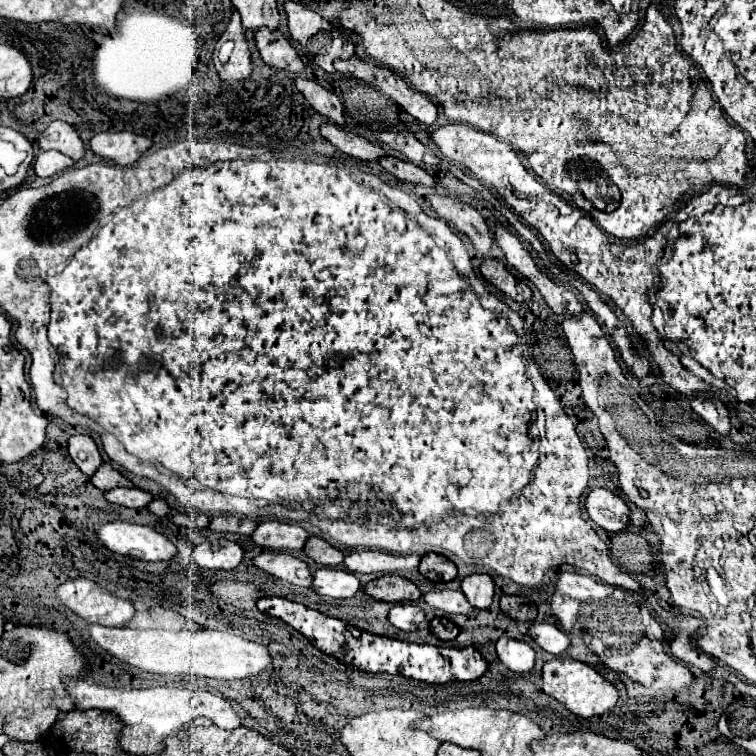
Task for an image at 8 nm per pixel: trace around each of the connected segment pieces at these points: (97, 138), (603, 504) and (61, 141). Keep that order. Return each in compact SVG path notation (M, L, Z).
M118 131L118 133L98 133L90 141L90 149L108 161L114 161L116 165L132 165L140 159L144 151L148 151L152 141L144 135Z
M592 489L586 497L586 511L598 527L610 533L624 531L630 521L630 507L608 489Z
M54 121L54 123L50 123L46 127L46 131L40 135L38 143L40 143L40 149L44 149L44 151L56 149L56 151L68 155L74 161L80 161L84 157L84 153L86 153L80 135L66 121Z

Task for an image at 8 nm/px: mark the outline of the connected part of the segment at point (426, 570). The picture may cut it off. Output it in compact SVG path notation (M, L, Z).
M428 553L422 557L420 561L420 573L430 579L430 581L452 581L456 579L458 571L456 565L452 561L448 561L444 555L440 553Z

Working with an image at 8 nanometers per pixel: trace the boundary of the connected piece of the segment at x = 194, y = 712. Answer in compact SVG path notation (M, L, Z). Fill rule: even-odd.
M72 681L68 685L68 693L76 699L76 709L100 709L100 711L116 711L120 721L124 723L120 747L132 755L152 755L160 753L164 747L164 739L174 735L182 725L190 723L196 717L210 719L216 727L232 731L240 727L240 717L232 709L232 703L204 689L194 687L152 687L152 689L134 689L120 691L104 685L96 685L92 681Z

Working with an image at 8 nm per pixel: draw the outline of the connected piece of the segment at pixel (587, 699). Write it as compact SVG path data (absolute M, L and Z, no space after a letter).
M556 657L556 659L548 661L548 663L544 663L542 677L544 677L542 691L546 695L558 699L570 713L574 713L578 717L592 717L592 715L606 713L618 701L616 687L610 681L606 681L596 669L592 669L590 665L586 665L582 661L576 661L576 659Z

